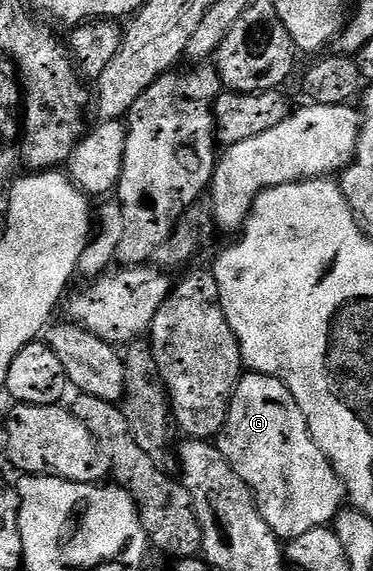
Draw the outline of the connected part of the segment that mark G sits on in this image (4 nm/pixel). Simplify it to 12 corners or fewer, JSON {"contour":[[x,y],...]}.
{"contour":[[246,373],[215,444],[282,540],[345,485],[278,378]]}

